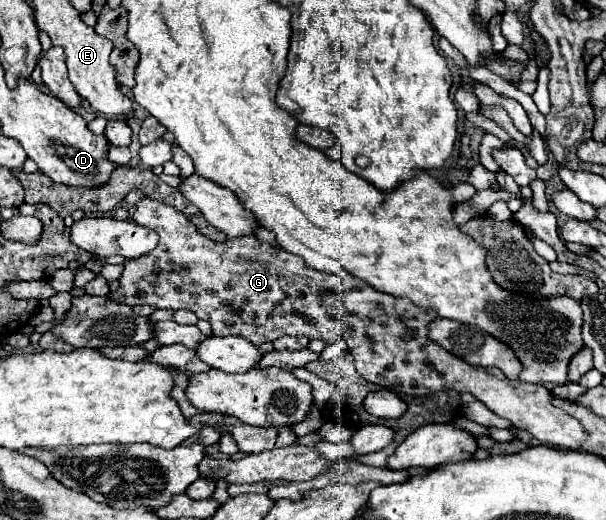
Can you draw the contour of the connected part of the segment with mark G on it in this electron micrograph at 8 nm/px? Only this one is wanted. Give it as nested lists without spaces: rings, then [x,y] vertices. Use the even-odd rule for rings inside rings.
[[[146,196],[146,198],[140,198],[140,200],[136,202],[132,220],[134,220],[136,224],[146,226],[146,228],[150,228],[150,230],[154,230],[154,232],[158,234],[158,248],[154,248],[154,252],[148,252],[146,256],[140,256],[140,260],[128,260],[128,262],[124,262],[124,272],[122,272],[122,276],[118,278],[120,284],[118,284],[116,290],[110,292],[108,300],[114,300],[114,302],[118,302],[118,304],[120,304],[120,302],[126,302],[128,306],[144,306],[144,304],[148,304],[148,306],[154,306],[154,308],[172,308],[172,310],[180,310],[180,308],[184,308],[184,310],[192,310],[200,320],[208,320],[208,322],[212,324],[212,332],[214,332],[214,336],[242,336],[242,338],[246,338],[248,342],[252,342],[254,346],[264,344],[264,342],[272,342],[272,340],[276,340],[276,338],[280,338],[280,336],[306,336],[306,338],[310,338],[310,340],[316,340],[316,338],[318,338],[318,340],[324,340],[326,344],[332,344],[332,342],[336,342],[338,338],[344,338],[344,340],[348,342],[348,348],[350,348],[354,360],[356,360],[356,370],[358,370],[358,374],[362,374],[368,382],[378,384],[378,386],[382,386],[382,388],[386,388],[386,390],[392,390],[392,392],[396,392],[396,394],[406,394],[406,396],[424,396],[424,394],[438,392],[438,390],[446,390],[446,388],[448,388],[448,390],[456,390],[456,392],[470,392],[470,394],[476,396],[480,402],[484,402],[494,414],[498,414],[498,416],[510,420],[510,424],[512,424],[514,428],[520,428],[520,430],[530,432],[534,438],[538,438],[538,440],[540,440],[542,444],[546,444],[546,446],[566,448],[566,450],[580,450],[582,444],[584,444],[584,440],[586,440],[586,432],[584,432],[582,424],[580,424],[574,416],[566,414],[564,410],[560,410],[560,408],[556,408],[556,406],[552,404],[552,394],[550,394],[548,388],[544,388],[544,386],[540,386],[540,384],[522,384],[520,380],[510,380],[510,378],[504,376],[504,372],[500,372],[500,368],[470,366],[470,364],[466,364],[464,360],[460,360],[460,358],[452,356],[450,352],[446,352],[446,350],[444,350],[442,346],[438,346],[436,342],[430,342],[430,340],[428,340],[428,324],[436,318],[432,310],[426,312],[426,310],[414,306],[410,300],[394,298],[394,296],[386,296],[384,292],[376,292],[372,286],[368,286],[366,282],[362,282],[362,280],[350,276],[350,274],[346,274],[346,276],[342,278],[342,276],[336,276],[336,274],[316,272],[316,270],[308,268],[300,256],[290,254],[290,252],[282,250],[280,246],[272,246],[272,244],[268,244],[268,242],[262,242],[262,240],[258,240],[256,236],[238,236],[238,240],[214,242],[214,240],[202,236],[202,234],[194,228],[194,224],[190,224],[190,220],[188,220],[182,212],[178,212],[176,208],[166,206],[166,204],[158,202],[158,200],[150,200],[148,196]]]

